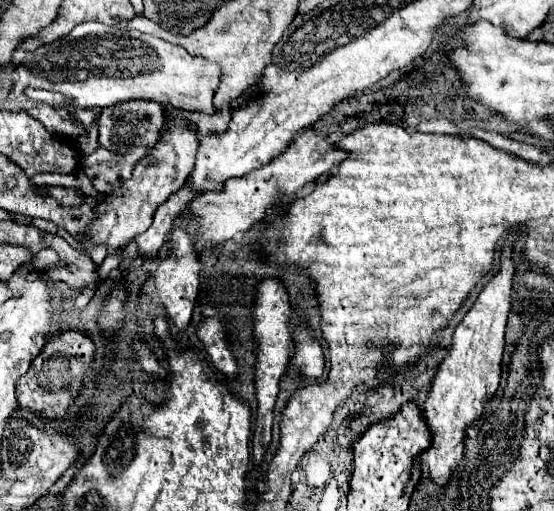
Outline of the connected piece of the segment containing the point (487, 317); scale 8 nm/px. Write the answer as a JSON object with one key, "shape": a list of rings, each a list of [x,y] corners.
{"shape":[[[505,239],[499,273],[483,287],[475,305],[457,325],[453,333],[453,347],[439,365],[425,401],[423,417],[431,433],[431,447],[421,453],[417,465],[427,467],[429,479],[439,487],[445,487],[453,479],[453,473],[465,455],[465,431],[483,415],[485,405],[491,401],[499,387],[503,335],[511,307],[511,283],[515,271],[511,261],[511,243],[513,239]]]}

